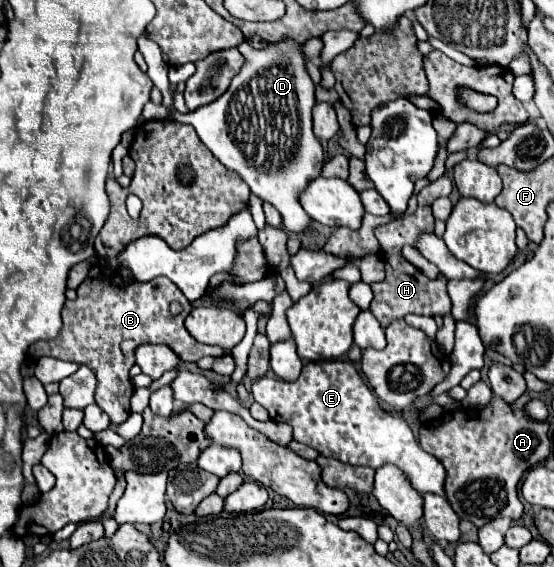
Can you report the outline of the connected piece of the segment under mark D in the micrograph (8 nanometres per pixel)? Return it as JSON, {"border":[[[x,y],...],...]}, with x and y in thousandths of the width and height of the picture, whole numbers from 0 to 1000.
{"border":[[[437,71],[430,88],[440,95],[444,113],[394,176],[339,201],[305,198],[296,183],[267,180],[256,205],[264,212],[294,212],[310,201],[318,215],[347,219],[375,265],[412,300],[426,303],[455,342],[487,356],[505,374],[516,409],[556,409],[563,388],[538,356],[538,339],[578,310],[585,268],[563,233],[567,145],[552,131],[549,95],[523,71],[469,88]]]}

